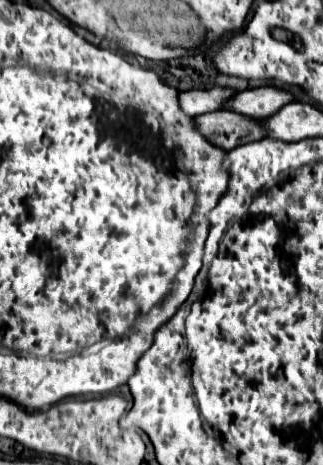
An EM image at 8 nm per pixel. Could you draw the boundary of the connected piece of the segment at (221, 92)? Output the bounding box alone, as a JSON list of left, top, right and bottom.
[179,88,237,116]

